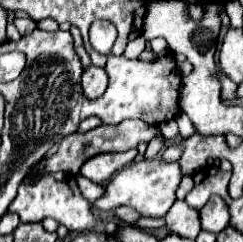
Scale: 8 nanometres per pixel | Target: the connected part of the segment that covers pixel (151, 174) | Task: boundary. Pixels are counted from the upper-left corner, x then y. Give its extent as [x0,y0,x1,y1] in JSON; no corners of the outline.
[91,156,183,218]

